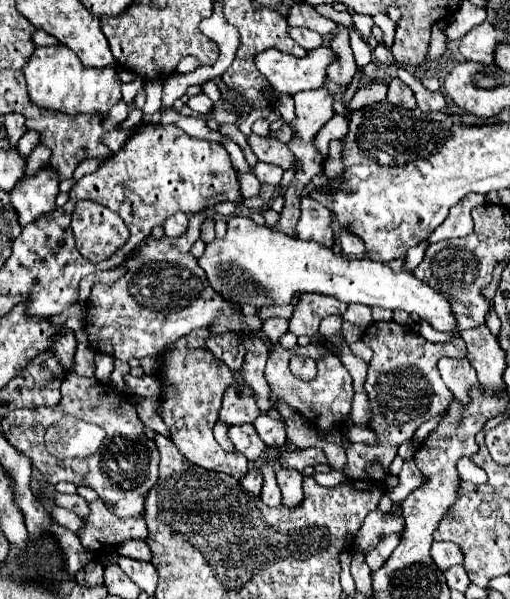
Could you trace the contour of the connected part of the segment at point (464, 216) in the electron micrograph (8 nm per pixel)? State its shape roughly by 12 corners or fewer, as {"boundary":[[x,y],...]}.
{"boundary":[[484,195],[464,197],[428,237],[428,245],[472,233],[472,211]]}

